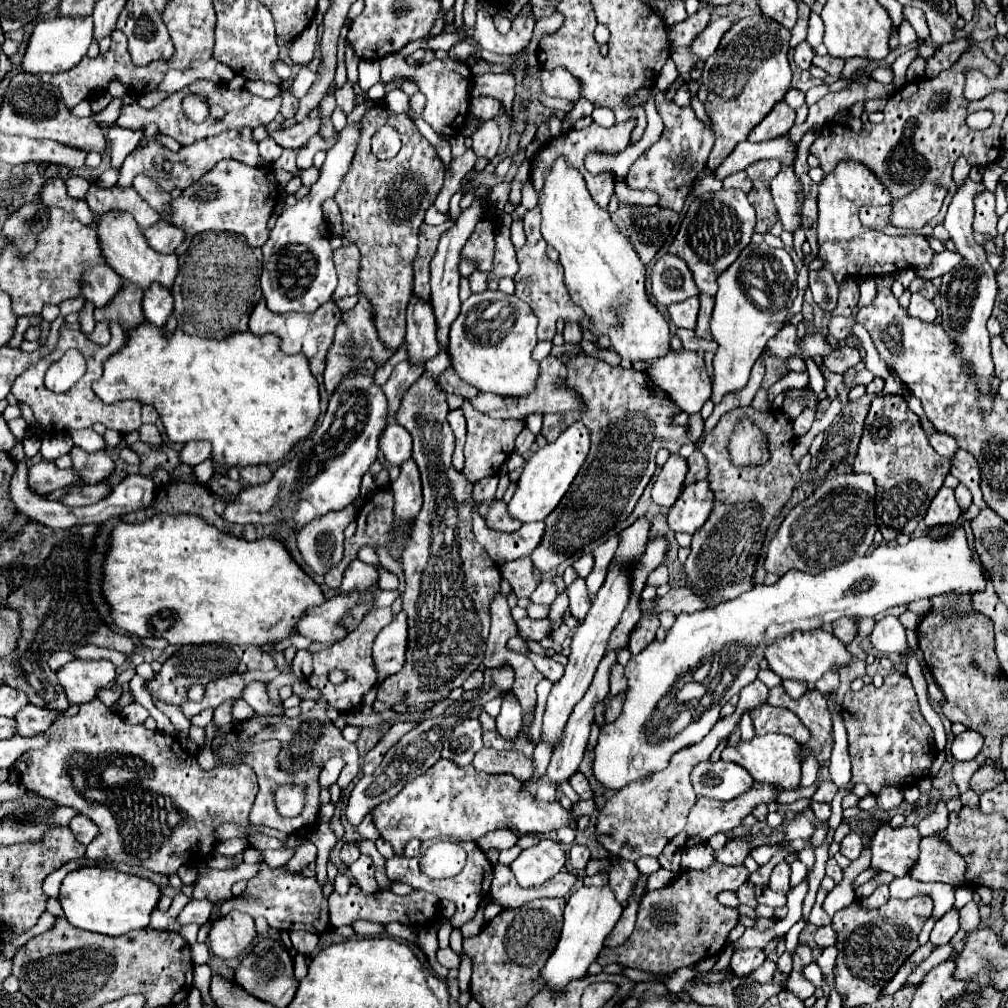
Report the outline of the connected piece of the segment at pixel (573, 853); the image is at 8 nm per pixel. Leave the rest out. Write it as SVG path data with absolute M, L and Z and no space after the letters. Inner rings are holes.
M573 845L571 847L571 851L569 851L569 861L571 861L571 865L573 865L573 869L575 871L585 871L585 867L587 867L587 863L589 863L589 849L585 847L585 845Z

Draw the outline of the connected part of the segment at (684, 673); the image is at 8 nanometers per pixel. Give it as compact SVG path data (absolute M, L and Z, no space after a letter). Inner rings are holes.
M957 527L949 537L939 539L939 541L931 537L913 537L903 547L879 545L873 549L871 555L849 559L817 575L791 569L775 585L757 585L755 589L739 595L737 599L731 599L731 601L725 601L715 607L707 607L695 613L681 613L677 615L675 625L667 631L667 637L663 641L653 641L639 655L631 657L631 661L625 665L625 677L629 681L627 701L623 705L623 713L619 715L619 719L609 723L599 733L599 743L595 747L593 773L605 787L621 789L631 781L643 779L653 771L665 769L673 753L677 753L679 749L691 743L701 741L713 729L713 725L719 721L719 711L723 703L727 703L745 685L757 679L759 663L765 657L765 649L769 643L775 643L777 639L783 639L795 631L817 631L823 625L833 623L841 617L875 617L889 607L905 605L909 601L933 597L939 593L951 593L951 591L959 595L977 593L983 587L985 587L985 579L979 569L979 563L975 563L971 557L965 529ZM705 659L709 659L709 665L711 665L707 693L701 699L679 703L675 699L677 695L675 691L687 681L691 681L693 671L701 667Z

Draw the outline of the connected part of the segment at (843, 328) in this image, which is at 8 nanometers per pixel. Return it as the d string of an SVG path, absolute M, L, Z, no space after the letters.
M831 317L827 329L837 341L843 341L851 333L851 327L853 327L853 317Z

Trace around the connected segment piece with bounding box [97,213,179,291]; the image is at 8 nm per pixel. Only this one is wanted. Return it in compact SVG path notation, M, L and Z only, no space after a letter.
M107 213L107 217L97 215L97 235L103 245L103 255L107 257L107 265L111 265L127 283L133 283L147 291L153 283L163 285L165 289L173 287L173 281L179 273L177 255L165 255L155 251L147 239L143 237L143 231L137 227L135 219L129 213Z

